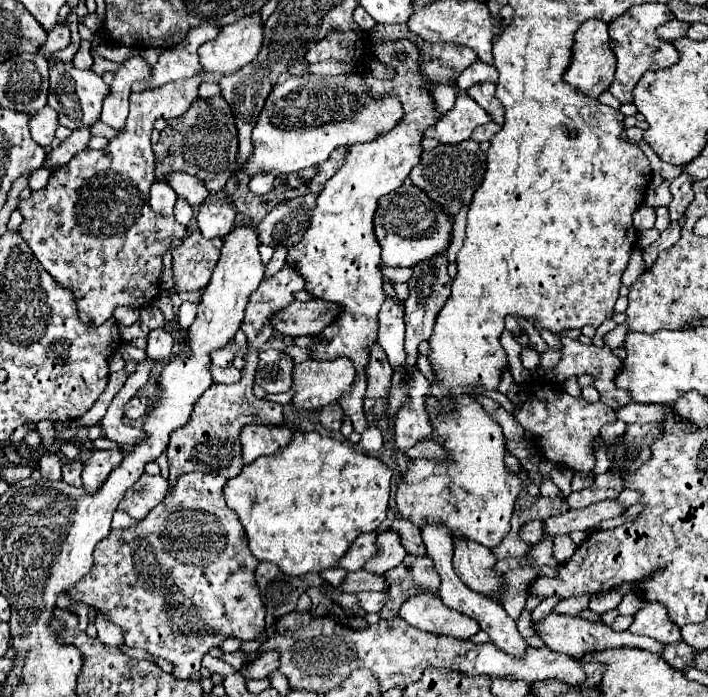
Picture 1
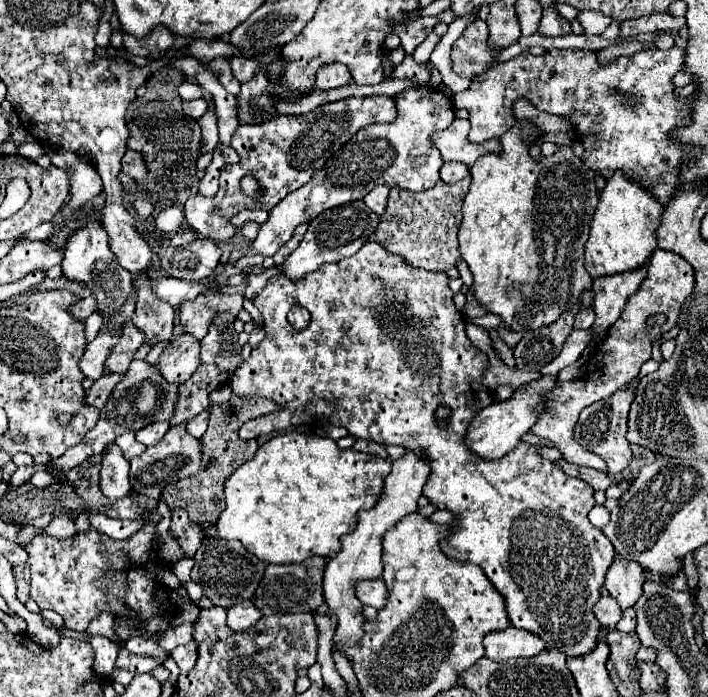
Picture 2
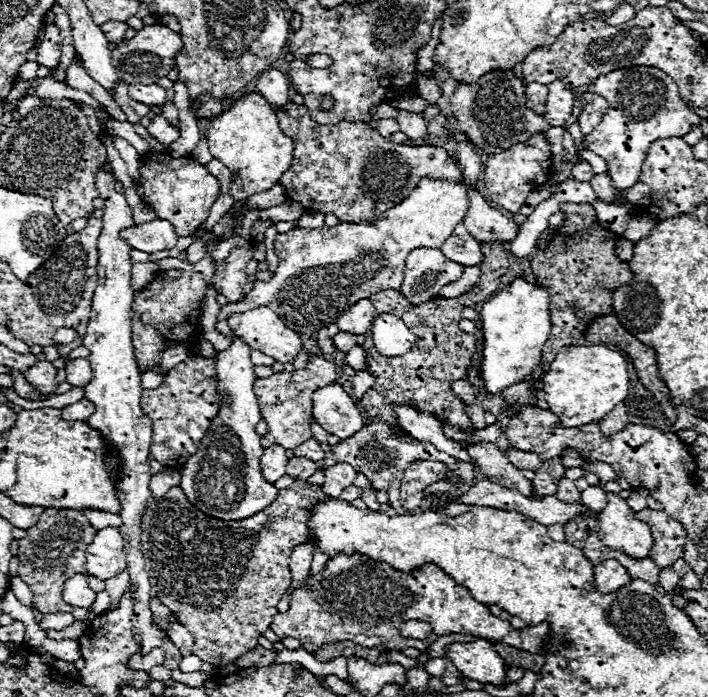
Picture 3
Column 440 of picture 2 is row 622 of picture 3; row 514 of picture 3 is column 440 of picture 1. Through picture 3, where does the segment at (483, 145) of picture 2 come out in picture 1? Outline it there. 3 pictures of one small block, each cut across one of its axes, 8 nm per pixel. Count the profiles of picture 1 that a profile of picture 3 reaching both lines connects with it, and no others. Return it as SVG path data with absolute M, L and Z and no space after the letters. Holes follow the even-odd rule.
M460 92L460 96L456 98L456 106L434 126L426 128L424 136L434 138L442 144L458 144L462 140L468 140L472 130L486 122L490 122L488 112L480 108L466 92Z

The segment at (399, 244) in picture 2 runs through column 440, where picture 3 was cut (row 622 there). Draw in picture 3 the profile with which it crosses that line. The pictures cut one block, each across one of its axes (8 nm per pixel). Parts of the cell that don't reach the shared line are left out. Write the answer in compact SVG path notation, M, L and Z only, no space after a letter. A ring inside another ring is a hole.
M294 482L290 488L282 488L278 492L278 498L272 502L272 506L238 522L224 522L206 516L194 504L190 504L180 486L172 486L162 498L150 498L142 518L140 536L146 570L150 574L150 586L156 598L166 604L192 632L194 654L200 660L222 668L258 644L258 636L270 628L274 614L278 614L276 606L290 588L288 558L292 548L308 538L308 510L316 500L326 498L328 496L320 486Z

